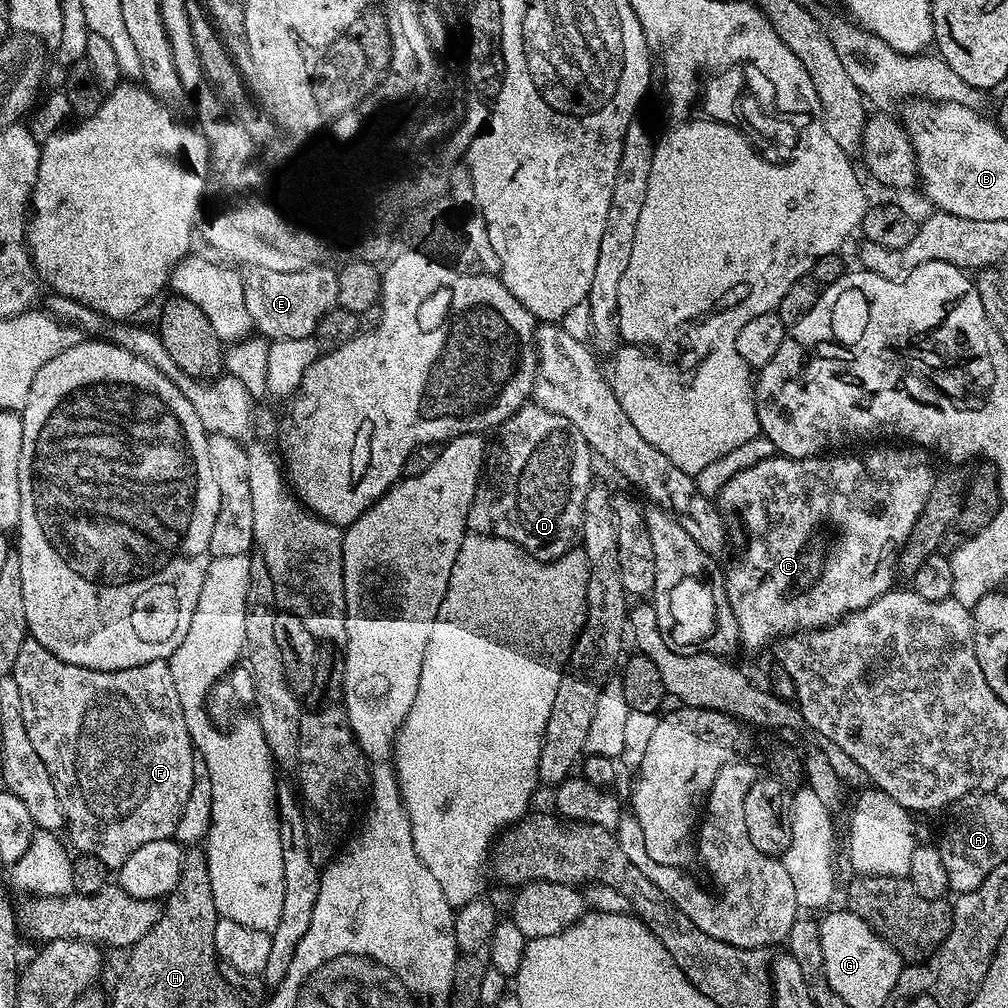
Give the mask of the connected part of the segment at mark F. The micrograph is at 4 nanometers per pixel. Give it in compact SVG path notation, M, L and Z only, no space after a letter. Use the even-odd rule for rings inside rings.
M31 638L22 642L18 649L18 658L14 658L11 676L18 682L18 691L22 697L22 722L26 722L26 734L30 734L30 743L38 750L38 758L46 762L46 770L50 770L50 778L54 782L56 803L59 804L66 821L67 839L72 839L71 847L77 853L93 856L102 861L109 870L118 870L138 846L146 846L146 842L171 840L176 835L179 816L183 814L183 806L190 798L191 787L194 786L194 760L196 752L192 747L192 739L186 728L186 718L182 714L182 702L178 702L178 690L174 686L174 677L170 674L167 660L146 662L146 666L130 666L130 670L114 670L108 672L103 666L74 666L70 662L62 662L46 646L42 646Z

